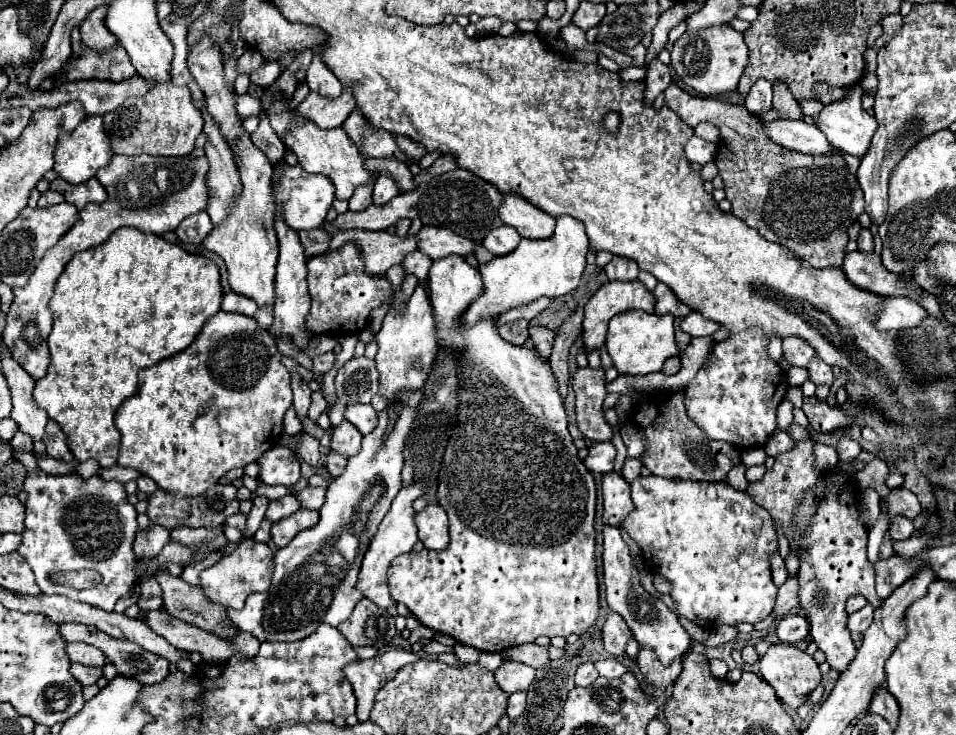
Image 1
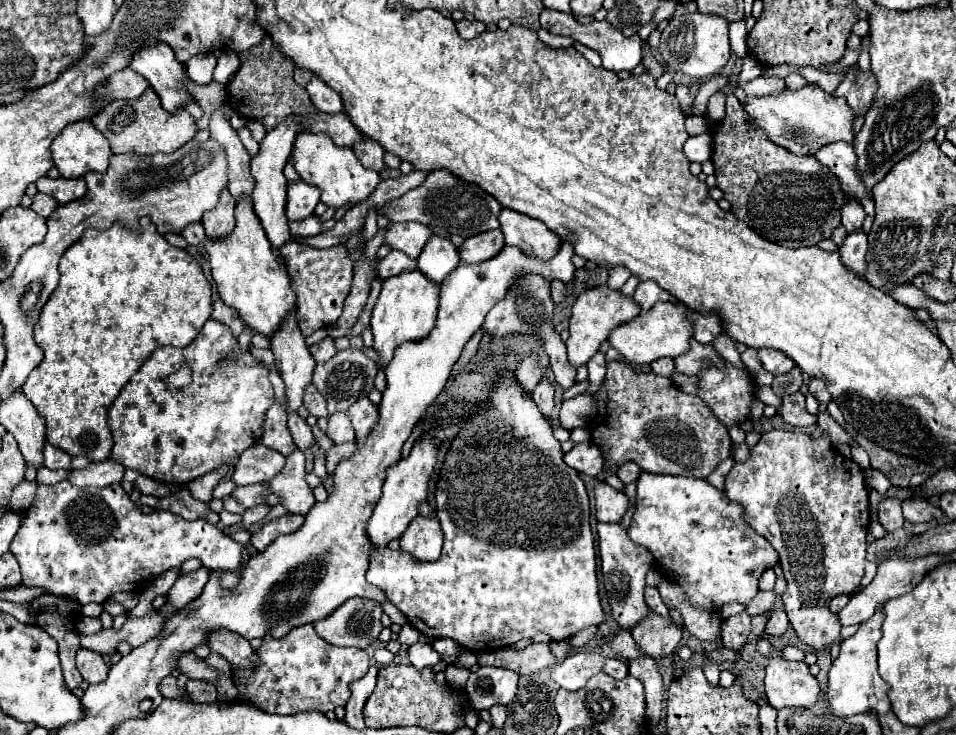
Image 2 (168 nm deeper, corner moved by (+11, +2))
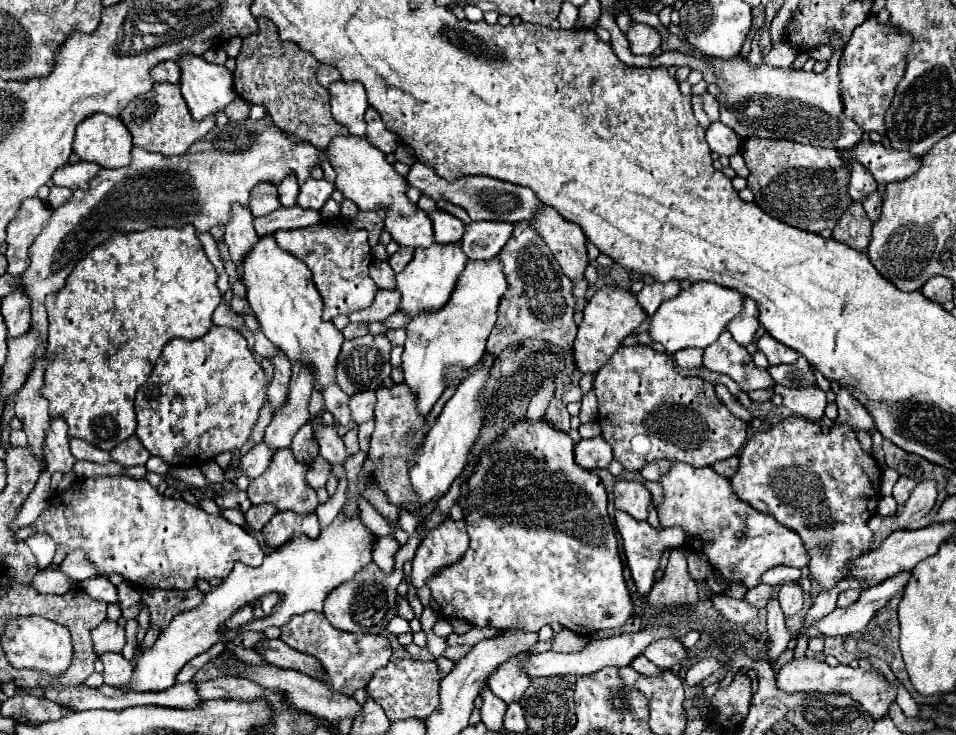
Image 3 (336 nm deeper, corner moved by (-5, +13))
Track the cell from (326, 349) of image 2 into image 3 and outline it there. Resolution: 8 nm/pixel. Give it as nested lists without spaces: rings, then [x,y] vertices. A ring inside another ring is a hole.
[[[350,323],[350,325],[348,325],[348,327],[344,327],[344,331],[342,331],[344,339],[362,337],[362,335],[366,335],[366,333],[368,333],[368,329],[366,329],[366,325],[364,325],[364,323]]]

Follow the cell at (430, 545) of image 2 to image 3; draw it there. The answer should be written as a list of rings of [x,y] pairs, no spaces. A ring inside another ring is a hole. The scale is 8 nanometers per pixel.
[[[444,519],[436,529],[426,531],[412,561],[412,585],[422,587],[436,571],[456,563],[468,549],[468,533],[462,521]]]

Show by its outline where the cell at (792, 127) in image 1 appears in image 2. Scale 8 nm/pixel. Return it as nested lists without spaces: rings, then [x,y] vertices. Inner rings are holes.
[[[834,142],[820,148],[814,156],[818,162],[822,162],[822,166],[830,168],[838,176],[844,192],[850,198],[858,200],[868,216],[874,216],[874,200],[870,198],[868,190],[864,188],[864,182],[860,180],[854,146],[848,142]]]

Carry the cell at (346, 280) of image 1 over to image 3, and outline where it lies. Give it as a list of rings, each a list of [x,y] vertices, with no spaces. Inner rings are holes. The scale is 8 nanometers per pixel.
[[[326,219],[320,225],[312,225],[308,229],[280,231],[274,233],[274,239],[280,249],[302,259],[312,271],[312,281],[324,301],[324,321],[330,321],[336,315],[350,315],[352,311],[370,307],[378,287],[368,275],[372,261],[368,235],[364,229],[354,229],[350,219]]]

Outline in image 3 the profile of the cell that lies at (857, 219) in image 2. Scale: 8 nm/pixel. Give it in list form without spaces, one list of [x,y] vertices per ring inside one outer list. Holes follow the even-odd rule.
[[[848,149],[842,151],[842,159],[848,163],[850,167],[850,183],[848,183],[848,193],[854,201],[864,201],[868,195],[876,193],[876,181],[872,181],[870,173],[864,173],[862,165],[856,165],[856,161],[852,161],[848,157]]]

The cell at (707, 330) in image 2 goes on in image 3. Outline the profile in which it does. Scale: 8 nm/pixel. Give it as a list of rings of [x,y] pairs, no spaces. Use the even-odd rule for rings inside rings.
[[[744,299],[742,301],[742,311],[740,315],[736,315],[730,323],[728,323],[728,331],[732,333],[732,337],[740,343],[740,345],[748,345],[752,343],[754,339],[754,333],[756,329],[760,327],[758,323],[758,309],[756,309],[756,303],[752,299]]]

